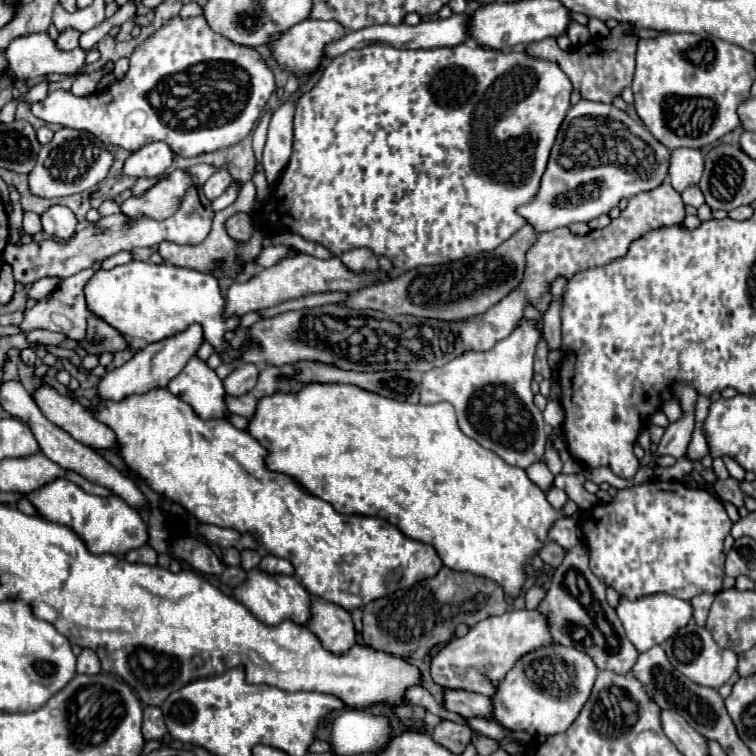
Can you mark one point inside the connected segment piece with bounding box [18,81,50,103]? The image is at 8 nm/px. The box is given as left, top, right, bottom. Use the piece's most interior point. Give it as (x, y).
(38, 92)

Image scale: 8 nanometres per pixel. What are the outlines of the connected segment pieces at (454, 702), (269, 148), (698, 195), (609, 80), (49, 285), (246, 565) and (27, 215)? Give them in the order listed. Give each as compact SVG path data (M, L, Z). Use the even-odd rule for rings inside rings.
M445 689L443 707L447 711L459 713L461 717L475 717L475 715L489 717L489 711L491 711L489 697L473 691L461 691L461 689Z
M291 97L289 101L285 101L271 117L269 123L269 135L267 135L267 143L263 149L263 169L265 169L265 177L267 177L267 185L273 187L279 179L279 175L283 173L285 165L289 163L291 157L291 143L293 143L293 101L297 99Z
M697 185L685 189L685 191L681 193L681 197L683 197L683 201L685 201L687 205L693 205L693 207L699 207L699 205L703 203L703 193L701 193L701 189L699 189Z
M619 23L615 29L611 29L611 33L607 37L595 39L595 43L589 41L587 45L563 51L563 49L559 49L557 41L553 37L549 37L549 39L527 45L525 53L529 53L529 57L537 57L543 61L557 61L561 71L571 79L573 91L577 91L581 95L581 99L611 103L615 97L621 97L625 87L631 87L633 73L635 73L637 41L639 41L639 35L633 29L633 25Z
M43 277L37 279L35 283L31 283L29 291L27 291L27 299L43 299L49 293L53 293L53 289L57 289L61 283L61 277Z
M243 551L241 553L241 567L245 571L255 569L259 565L259 561L261 561L261 551Z
M23 211L23 231L25 231L25 235L35 235L41 231L41 221L39 221L37 213Z

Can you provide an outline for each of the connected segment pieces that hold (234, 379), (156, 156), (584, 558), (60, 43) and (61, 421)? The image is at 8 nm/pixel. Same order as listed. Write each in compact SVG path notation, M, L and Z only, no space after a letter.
M243 363L223 381L223 385L229 395L245 395L247 391L253 389L257 377L259 377L259 369L253 363Z
M149 143L143 145L125 159L121 175L127 177L137 177L137 179L147 179L147 177L157 177L165 173L171 163L173 163L173 151L165 143Z
M585 545L569 549L563 563L555 569L551 577L551 587L547 595L541 599L537 611L545 617L553 641L565 647L585 651L599 669L611 669L615 673L625 675L633 667L639 653L633 647L633 643L625 637L623 625L615 609L607 603L605 585L601 583L599 577L591 573L589 553Z
M67 29L63 35L59 35L59 39L55 41L57 49L61 51L71 51L75 47L79 47L79 33L73 29Z
M41 383L31 397L51 423L67 431L79 443L93 449L111 449L115 445L115 433L107 425L99 423L81 403L59 395L51 385Z

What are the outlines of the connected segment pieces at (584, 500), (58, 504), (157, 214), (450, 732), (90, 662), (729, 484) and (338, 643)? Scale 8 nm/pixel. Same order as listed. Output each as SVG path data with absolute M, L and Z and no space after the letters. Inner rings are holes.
M575 473L575 475L557 475L555 481L553 481L553 487L557 489L563 489L571 501L575 501L583 511L585 509L591 509L595 503L597 503L597 497L587 493L585 487L585 475L583 473Z
M55 479L31 493L25 495L31 505L37 509L39 517L71 527L85 545L89 545L91 553L109 553L109 555L125 555L131 549L137 549L147 543L147 527L137 513L137 509L129 507L121 497L99 497L85 493L81 487L67 479Z
M173 169L143 195L127 197L121 203L121 215L127 221L137 221L137 217L161 221L169 217L169 213L177 211L177 205L181 205L183 195L193 185L193 175L187 169Z
M441 721L433 731L433 739L451 753L461 755L467 743L471 743L471 731L467 731L465 725L453 721Z
M83 649L83 653L77 657L77 673L89 673L95 675L101 671L99 659L91 649Z
M729 477L729 479L725 479L725 481L717 481L717 483L713 485L713 489L715 489L715 493L717 493L723 501L735 505L737 509L741 509L741 507L745 505L743 493L739 491L739 481L737 481L737 479Z
M317 597L313 599L311 615L313 617L307 623L307 629L319 637L321 645L331 653L347 653L357 643L357 633L349 611Z

